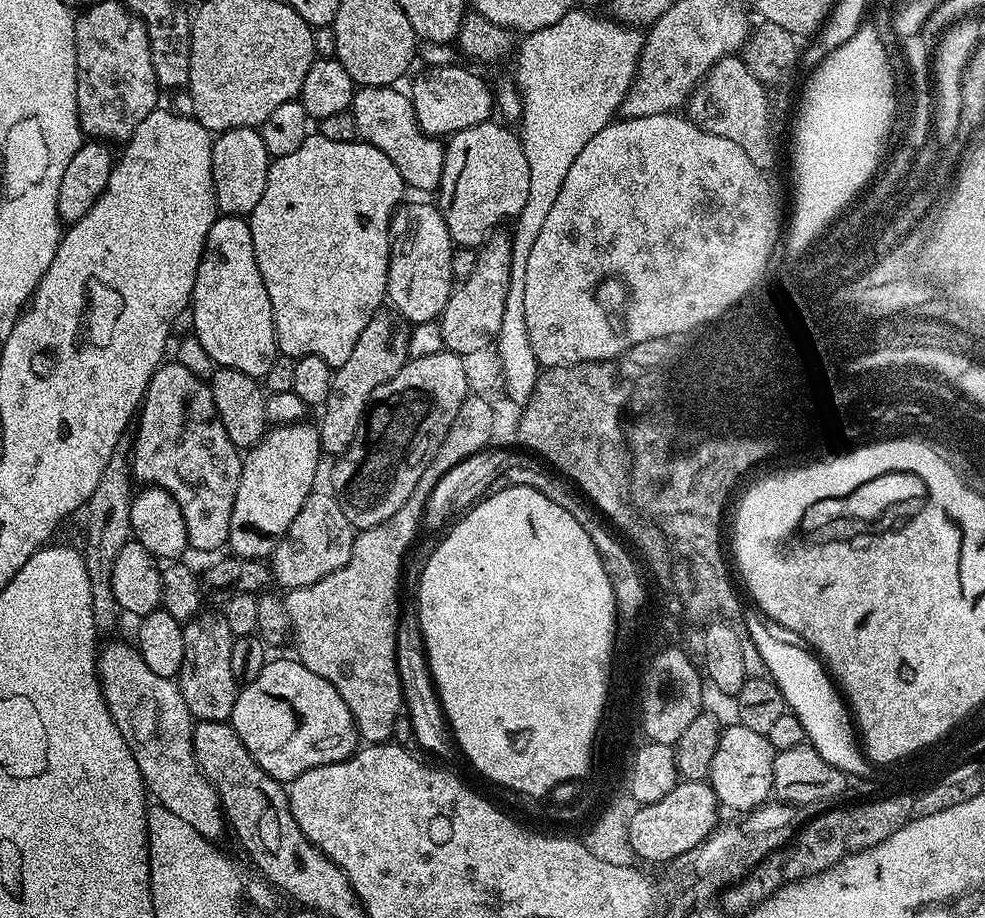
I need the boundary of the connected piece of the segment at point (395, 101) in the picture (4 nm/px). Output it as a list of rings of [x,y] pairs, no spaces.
[[[357,87],[352,95],[351,113],[356,123],[356,135],[363,143],[374,146],[398,166],[405,185],[417,188],[417,193],[435,193],[440,187],[442,166],[444,165],[444,144],[437,137],[427,136],[418,126],[414,114],[412,97],[407,91],[399,92],[399,87],[386,88]]]

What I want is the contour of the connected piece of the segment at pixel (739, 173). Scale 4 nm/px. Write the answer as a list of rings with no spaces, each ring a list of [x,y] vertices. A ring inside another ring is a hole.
[[[680,114],[613,122],[594,134],[594,138],[582,146],[582,154],[574,158],[574,166],[570,166],[566,182],[562,182],[558,199],[554,201],[554,207],[546,217],[546,223],[542,225],[538,239],[530,249],[530,259],[526,262],[526,334],[530,334],[530,346],[534,346],[536,361],[544,368],[595,360],[615,361],[616,356],[623,357],[629,348],[638,346],[638,342],[646,342],[646,338],[672,338],[675,332],[686,334],[692,330],[692,324],[715,316],[736,297],[743,299],[766,270],[767,260],[782,233],[780,204],[776,201],[771,182],[764,176],[767,176],[765,169],[754,166],[750,157],[735,142],[730,142],[730,138],[718,138],[718,134],[703,132]],[[628,155],[636,160],[644,160],[644,168],[624,168],[628,164]],[[584,210],[586,222],[580,222],[580,214],[584,214]]]

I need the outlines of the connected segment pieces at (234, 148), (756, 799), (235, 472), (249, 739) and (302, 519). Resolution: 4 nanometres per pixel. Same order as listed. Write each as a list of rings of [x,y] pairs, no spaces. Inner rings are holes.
[[[231,128],[219,133],[212,141],[212,181],[216,207],[225,216],[247,218],[258,206],[262,190],[266,190],[266,174],[270,157],[266,142],[254,128]]]
[[[732,722],[720,734],[720,741],[710,762],[707,783],[712,785],[717,800],[725,809],[736,814],[747,814],[759,808],[773,795],[774,762],[776,748],[770,746],[767,735],[750,730],[749,727]]]
[[[161,364],[154,378],[150,378],[135,428],[131,449],[133,477],[148,476],[149,485],[165,488],[176,499],[182,518],[186,518],[188,542],[193,549],[223,549],[228,543],[230,514],[244,461],[241,449],[230,442],[222,418],[218,418],[211,387],[182,364]]]
[[[295,658],[269,659],[262,674],[237,691],[230,723],[238,738],[242,738],[246,750],[250,750],[254,762],[258,762],[270,778],[281,782],[294,781],[306,770],[344,760],[358,748],[356,723],[350,714],[350,706],[342,702],[342,694],[338,694],[326,678],[314,674],[314,670],[306,670],[306,666]]]
[[[313,491],[311,496],[302,502],[302,510],[298,510],[298,518],[290,522],[288,533],[277,543],[270,557],[272,579],[284,590],[310,586],[326,574],[334,574],[334,570],[344,568],[350,562],[357,529],[342,514],[342,506],[338,506],[336,497],[331,491]]]

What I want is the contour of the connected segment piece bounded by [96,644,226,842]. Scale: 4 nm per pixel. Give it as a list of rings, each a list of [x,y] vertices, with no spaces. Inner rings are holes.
[[[108,644],[99,649],[98,659],[96,662],[96,670],[100,674],[100,689],[104,695],[104,701],[106,706],[110,710],[110,714],[114,718],[114,722],[118,726],[118,730],[122,734],[122,738],[126,738],[126,742],[130,746],[130,750],[134,754],[134,762],[138,762],[138,770],[142,774],[144,779],[145,789],[150,793],[151,799],[155,803],[160,804],[166,810],[170,810],[170,814],[178,814],[178,818],[185,820],[190,826],[197,830],[203,837],[213,842],[219,841],[219,837],[223,834],[224,828],[226,832],[226,817],[223,812],[223,808],[220,802],[220,796],[217,794],[216,788],[212,783],[202,774],[201,767],[198,766],[197,759],[194,758],[193,752],[193,730],[195,723],[192,719],[192,715],[189,712],[189,707],[186,706],[184,697],[182,696],[182,690],[179,683],[173,677],[163,676],[162,674],[154,674],[154,670],[150,670],[150,666],[146,666],[146,662],[141,658],[139,651],[135,647],[132,648],[128,644]]]

